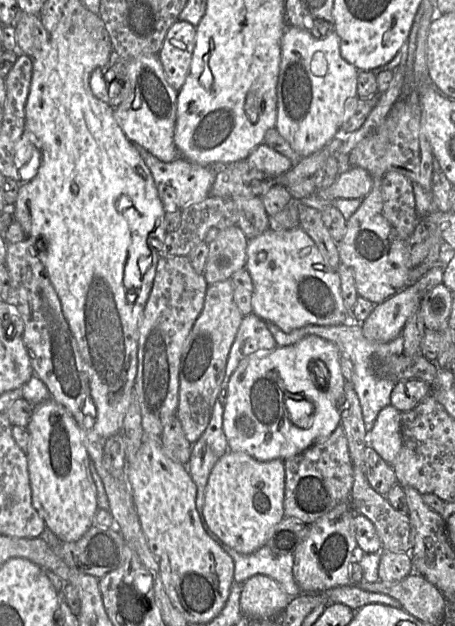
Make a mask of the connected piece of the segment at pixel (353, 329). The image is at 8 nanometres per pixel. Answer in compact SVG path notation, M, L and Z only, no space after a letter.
M266 322L267 327L273 335L278 347L293 345L308 335L316 335L333 342L339 348L340 353L348 358L352 363L352 386L358 396L365 430L370 433L378 413L386 406L391 405L390 395L396 383L389 379L379 377L373 368L373 358L386 355L400 355L403 352L404 339L400 334L395 339L386 342L371 342L367 340L363 333L361 324L352 325L306 325L291 332L283 332L272 322Z

